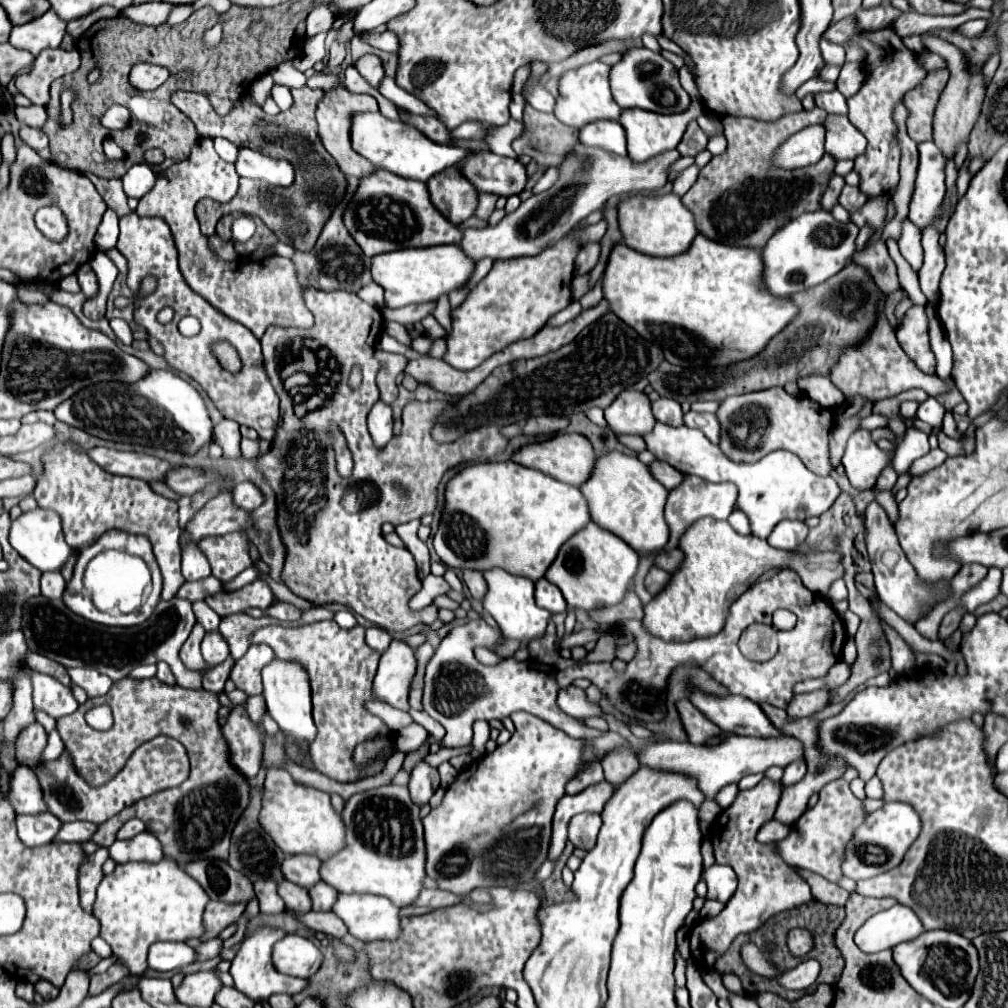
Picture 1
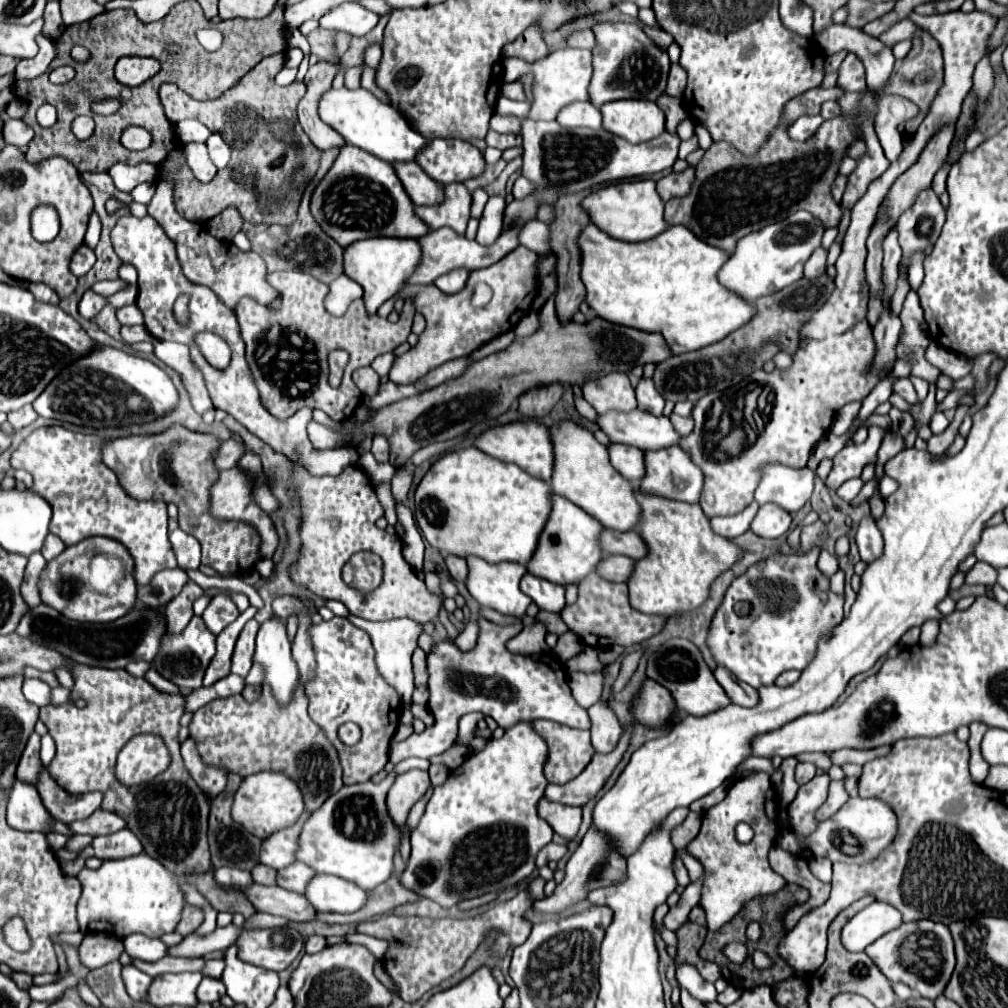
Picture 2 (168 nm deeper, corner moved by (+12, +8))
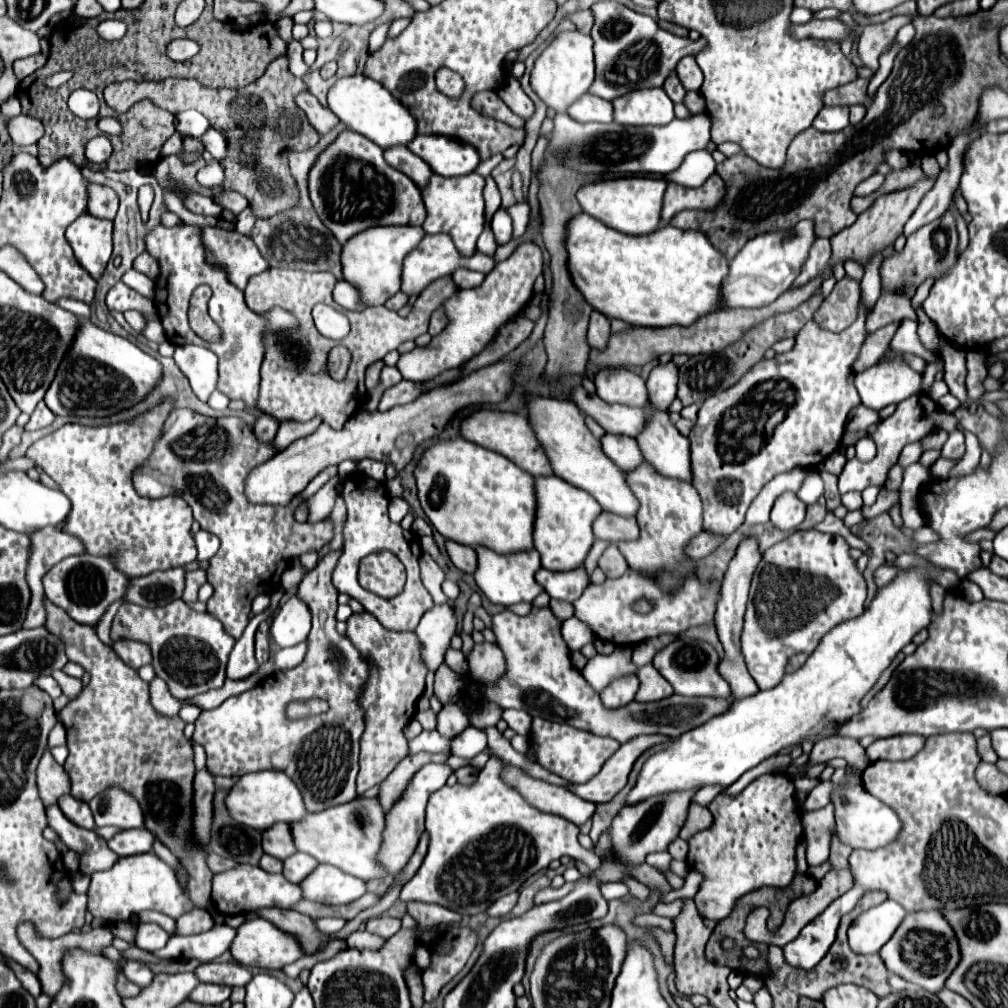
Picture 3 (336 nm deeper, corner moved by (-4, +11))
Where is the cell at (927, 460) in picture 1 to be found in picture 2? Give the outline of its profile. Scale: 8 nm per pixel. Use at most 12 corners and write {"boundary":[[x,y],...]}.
{"boundary":[[969,406],[957,407],[954,420],[928,439],[932,455],[944,455],[954,441]]}

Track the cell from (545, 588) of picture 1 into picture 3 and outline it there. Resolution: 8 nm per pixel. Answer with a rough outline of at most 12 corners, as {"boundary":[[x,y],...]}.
{"boundary":[[584,566],[576,572],[540,568],[536,582],[552,598],[578,600],[590,584]]}

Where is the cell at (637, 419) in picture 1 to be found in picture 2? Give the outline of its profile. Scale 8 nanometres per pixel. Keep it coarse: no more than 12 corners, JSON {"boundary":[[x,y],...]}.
{"boundary":[[612,373],[582,387],[600,413],[636,409],[626,373]]}

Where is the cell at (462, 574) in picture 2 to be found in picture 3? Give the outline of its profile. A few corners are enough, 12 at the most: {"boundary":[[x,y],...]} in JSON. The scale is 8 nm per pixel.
{"boundary":[[446,540],[446,552],[458,570],[476,570],[474,548]]}

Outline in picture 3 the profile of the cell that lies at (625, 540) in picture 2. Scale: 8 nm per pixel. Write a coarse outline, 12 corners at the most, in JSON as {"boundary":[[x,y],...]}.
{"boundary":[[600,512],[594,536],[608,542],[636,540],[636,518]]}

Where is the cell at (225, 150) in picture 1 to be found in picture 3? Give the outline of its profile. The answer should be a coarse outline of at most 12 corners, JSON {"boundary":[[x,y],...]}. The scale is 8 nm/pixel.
{"boundary":[[196,110],[176,114],[174,126],[184,138],[200,138],[210,128]]}

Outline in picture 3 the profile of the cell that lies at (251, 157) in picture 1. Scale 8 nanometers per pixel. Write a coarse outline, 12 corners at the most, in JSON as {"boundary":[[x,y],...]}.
{"boundary":[[214,128],[200,138],[216,160],[226,154],[226,138]]}

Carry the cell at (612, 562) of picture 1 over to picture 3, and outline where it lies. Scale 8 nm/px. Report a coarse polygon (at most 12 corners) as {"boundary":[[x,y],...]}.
{"boundary":[[536,476],[546,570],[572,570],[594,542],[600,504],[558,476]]}

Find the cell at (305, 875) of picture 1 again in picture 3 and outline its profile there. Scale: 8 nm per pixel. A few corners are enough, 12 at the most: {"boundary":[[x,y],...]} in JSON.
{"boundary":[[290,826],[262,832],[266,854],[286,860],[296,852]]}

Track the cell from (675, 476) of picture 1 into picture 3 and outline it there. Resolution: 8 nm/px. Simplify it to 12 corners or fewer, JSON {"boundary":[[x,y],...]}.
{"boundary":[[604,434],[604,454],[624,472],[644,462],[634,438]]}

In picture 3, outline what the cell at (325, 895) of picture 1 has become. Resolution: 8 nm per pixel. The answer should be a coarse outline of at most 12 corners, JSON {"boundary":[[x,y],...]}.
{"boundary":[[304,852],[284,860],[286,880],[298,884],[316,866],[312,856]]}

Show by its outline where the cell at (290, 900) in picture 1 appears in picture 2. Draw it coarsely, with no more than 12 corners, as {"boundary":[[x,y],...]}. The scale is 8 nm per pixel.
{"boundary":[[256,865],[252,869],[254,883],[276,885],[272,867]]}

